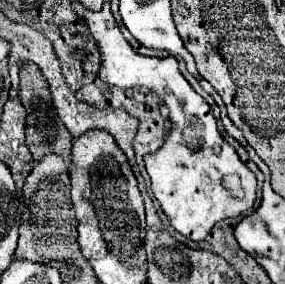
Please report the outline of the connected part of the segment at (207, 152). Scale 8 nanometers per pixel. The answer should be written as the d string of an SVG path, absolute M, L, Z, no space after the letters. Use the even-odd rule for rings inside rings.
M101 56L101 68L99 68L99 80L109 84L109 86L119 86L119 88L147 88L151 92L155 92L157 96L163 98L165 106L169 108L169 122L171 122L171 130L165 136L163 146L155 152L155 154L147 154L145 160L145 168L147 174L151 178L151 190L153 196L159 200L163 212L167 214L171 226L183 234L189 240L205 240L205 236L211 232L211 228L225 218L231 216L239 216L243 212L247 212L253 202L255 202L255 190L257 190L257 180L255 174L239 160L237 152L233 150L233 146L229 146L219 130L217 130L217 122L211 114L211 106L191 88L191 84L185 80L185 76L179 72L177 60L173 56L167 58L155 58L155 56ZM229 176L237 176L239 182L237 186L241 186L241 198L233 196L233 192L225 186L225 178Z

